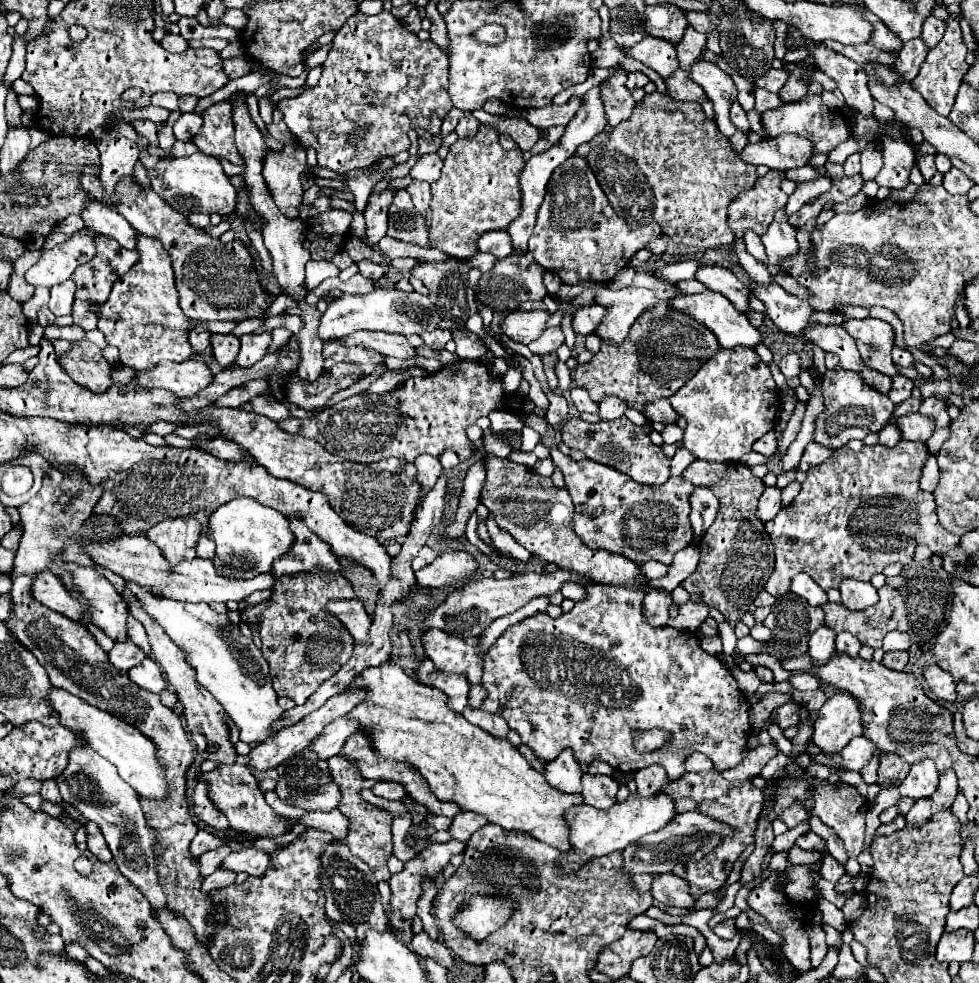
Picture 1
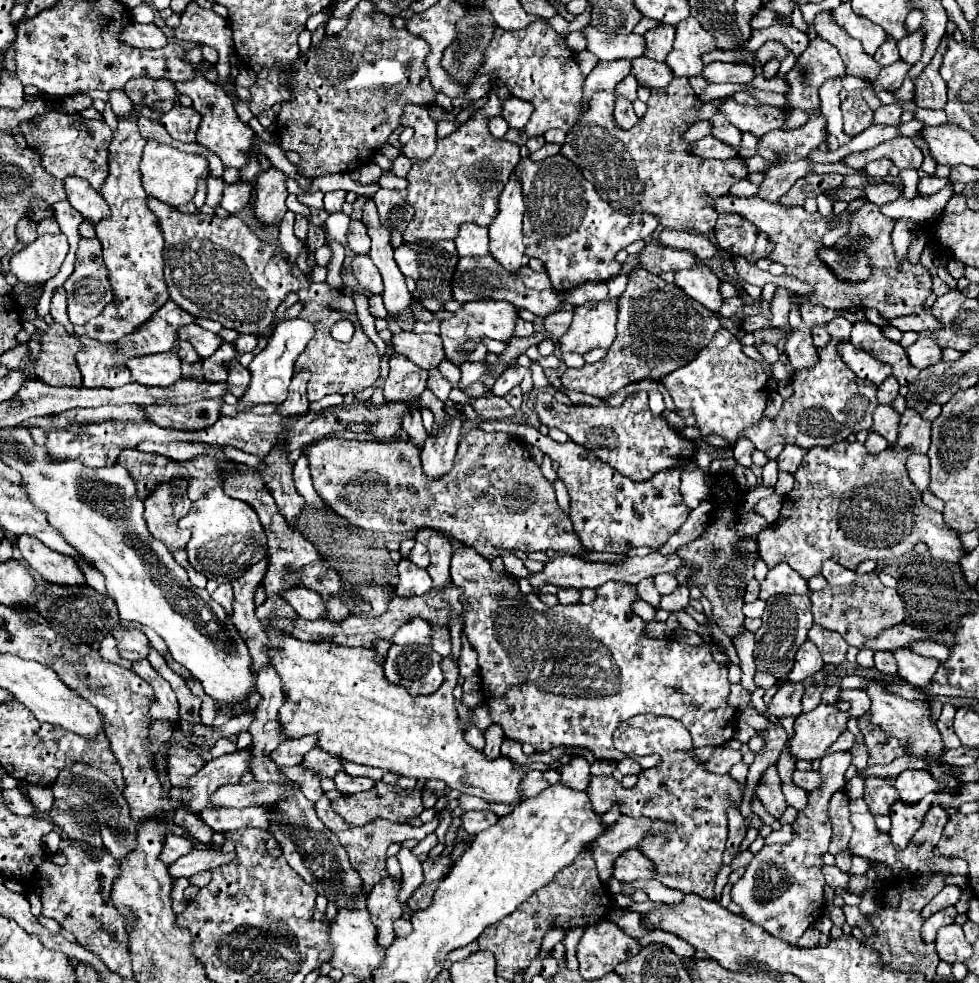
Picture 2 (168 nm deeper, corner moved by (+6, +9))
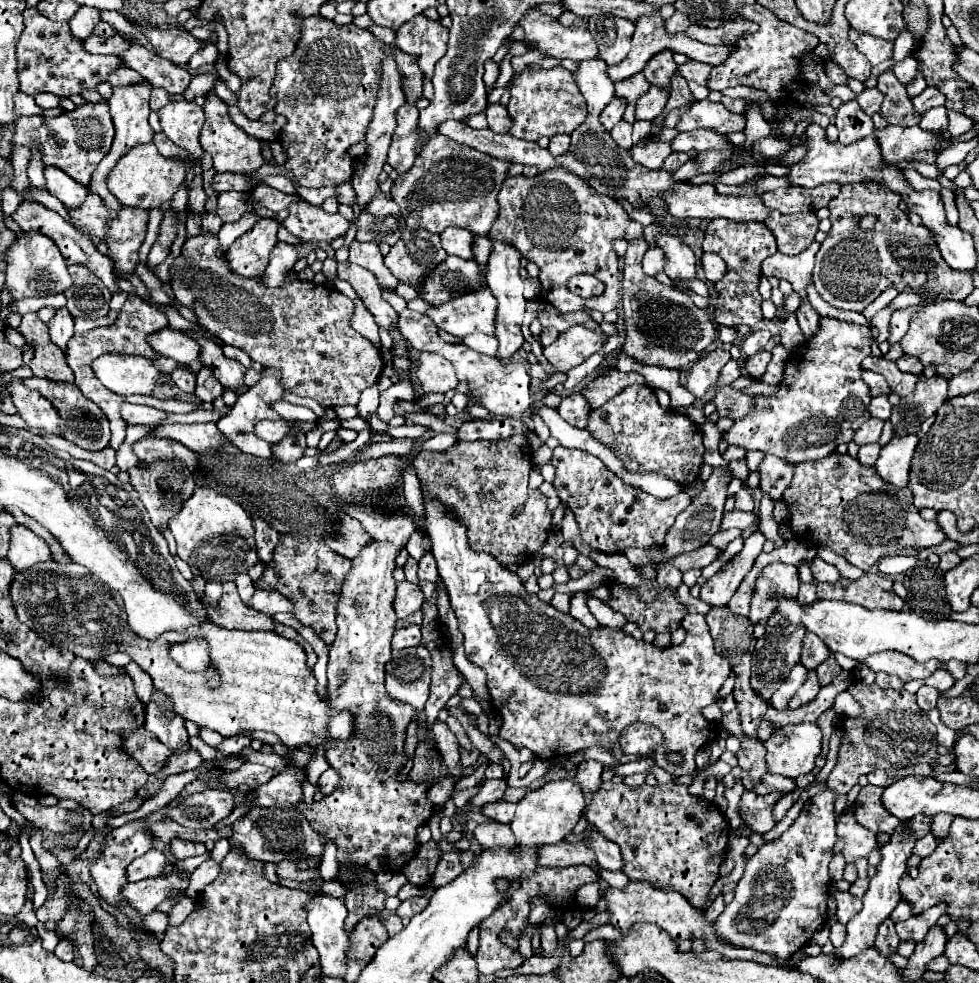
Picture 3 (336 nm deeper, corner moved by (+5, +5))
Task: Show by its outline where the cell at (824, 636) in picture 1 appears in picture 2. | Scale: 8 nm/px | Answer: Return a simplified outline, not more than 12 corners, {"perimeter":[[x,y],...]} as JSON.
{"perimeter":[[804,642],[786,682],[802,682],[822,668],[816,646]]}

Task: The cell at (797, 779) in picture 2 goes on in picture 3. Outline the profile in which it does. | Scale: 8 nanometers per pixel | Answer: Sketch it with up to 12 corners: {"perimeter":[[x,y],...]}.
{"perimeter":[[765,774],[755,786],[757,794],[773,790],[791,792],[797,788],[795,780],[779,774]]}

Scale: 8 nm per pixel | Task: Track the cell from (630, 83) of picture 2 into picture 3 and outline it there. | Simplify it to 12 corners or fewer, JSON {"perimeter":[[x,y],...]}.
{"perimeter":[[615,96],[601,112],[607,130],[621,120],[627,100]]}

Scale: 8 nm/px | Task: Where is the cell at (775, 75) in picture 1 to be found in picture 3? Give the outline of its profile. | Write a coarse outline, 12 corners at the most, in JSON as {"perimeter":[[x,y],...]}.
{"perimeter":[[687,62],[677,72],[701,86],[707,86],[709,70],[703,62]]}

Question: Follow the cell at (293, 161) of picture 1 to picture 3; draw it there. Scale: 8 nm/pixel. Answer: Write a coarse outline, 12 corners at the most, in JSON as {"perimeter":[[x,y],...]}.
{"perimeter":[[265,216],[227,250],[231,270],[259,276],[279,222]]}

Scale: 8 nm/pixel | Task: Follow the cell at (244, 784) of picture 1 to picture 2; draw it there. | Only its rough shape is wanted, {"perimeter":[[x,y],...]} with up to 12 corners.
{"perimeter":[[180,744],[166,754],[172,786],[184,786],[204,760]]}

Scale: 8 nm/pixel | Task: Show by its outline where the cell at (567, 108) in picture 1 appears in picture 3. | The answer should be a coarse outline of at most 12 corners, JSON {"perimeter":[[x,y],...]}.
{"perimeter":[[500,103],[489,104],[487,122],[497,134],[505,134],[513,120]]}

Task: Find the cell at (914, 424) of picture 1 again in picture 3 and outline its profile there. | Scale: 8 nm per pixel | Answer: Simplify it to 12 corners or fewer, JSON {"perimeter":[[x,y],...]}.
{"perimeter":[[869,420],[855,432],[859,446],[877,442],[883,422]]}

